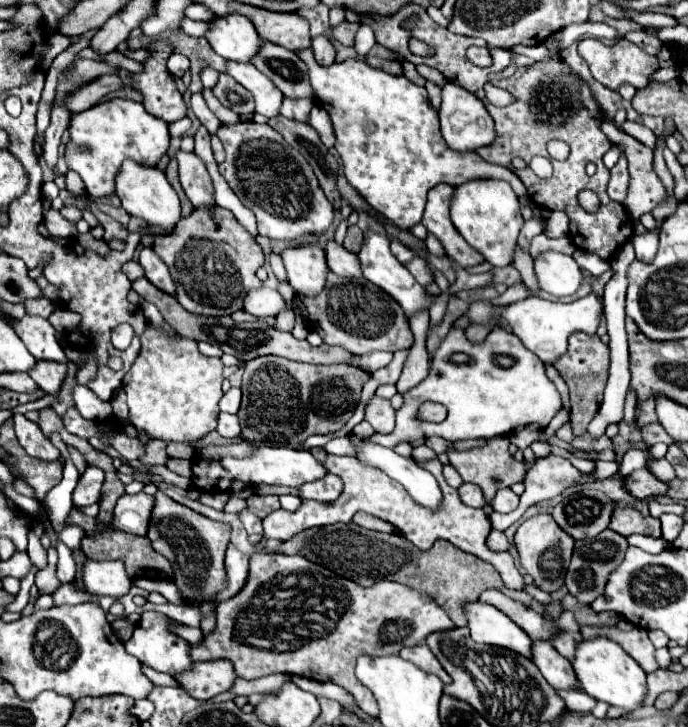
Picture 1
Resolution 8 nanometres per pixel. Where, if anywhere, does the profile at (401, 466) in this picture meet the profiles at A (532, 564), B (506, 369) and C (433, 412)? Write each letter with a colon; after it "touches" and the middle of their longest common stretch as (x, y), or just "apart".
A: apart
B: touches (378, 444)
C: apart

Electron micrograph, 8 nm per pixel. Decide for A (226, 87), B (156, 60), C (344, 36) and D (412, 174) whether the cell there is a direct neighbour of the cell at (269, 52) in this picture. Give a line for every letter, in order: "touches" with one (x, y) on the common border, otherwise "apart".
A: apart
B: apart
C: apart
D: touches (308, 74)

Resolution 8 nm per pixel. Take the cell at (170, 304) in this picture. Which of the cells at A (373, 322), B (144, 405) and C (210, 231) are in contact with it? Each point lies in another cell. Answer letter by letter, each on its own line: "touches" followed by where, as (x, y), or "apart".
A: touches (340, 345)
B: touches (190, 338)
C: touches (198, 314)

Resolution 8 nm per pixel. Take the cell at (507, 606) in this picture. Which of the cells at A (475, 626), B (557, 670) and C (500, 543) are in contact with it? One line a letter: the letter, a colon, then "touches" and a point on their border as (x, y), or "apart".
A: touches (508, 617)
B: touches (543, 640)
C: apart

